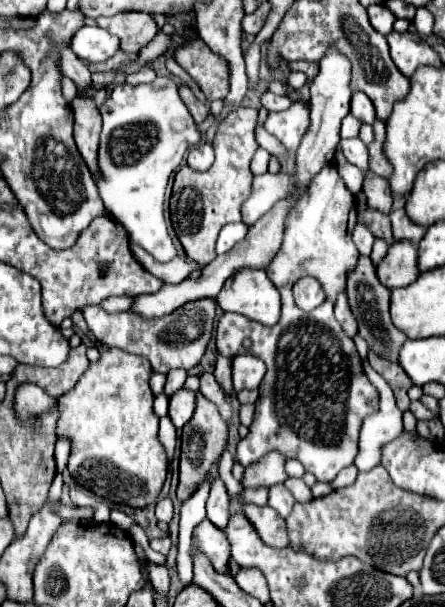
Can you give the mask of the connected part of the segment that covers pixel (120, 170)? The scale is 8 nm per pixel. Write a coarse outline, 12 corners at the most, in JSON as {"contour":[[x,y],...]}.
{"contour":[[168,76],[100,108],[104,206],[156,262],[168,178],[200,142]]}

